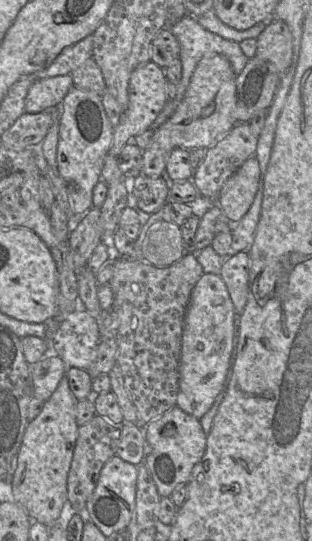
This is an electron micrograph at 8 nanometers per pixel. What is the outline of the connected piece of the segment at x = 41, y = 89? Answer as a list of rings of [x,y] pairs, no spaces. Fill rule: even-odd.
[[[71,75],[43,78],[31,85],[25,98],[24,111],[39,113],[61,105],[64,97],[73,87]]]

